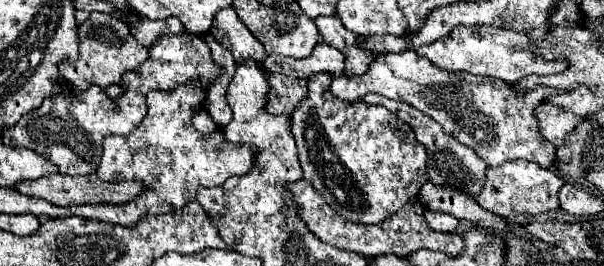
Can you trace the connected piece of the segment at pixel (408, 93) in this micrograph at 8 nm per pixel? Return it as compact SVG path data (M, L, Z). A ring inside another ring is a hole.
M415 50L381 54L373 60L363 76L335 76L329 88L337 98L347 102L357 102L369 92L377 92L393 100L403 100L439 122L441 128L461 144L473 148L475 154L487 162L487 166L499 166L511 160L529 160L549 168L557 158L555 146L539 134L537 120L533 116L537 104L551 98L553 94L559 94L557 88L551 90L547 86L539 86L519 94L515 86L499 78L441 70L427 58L419 56Z

